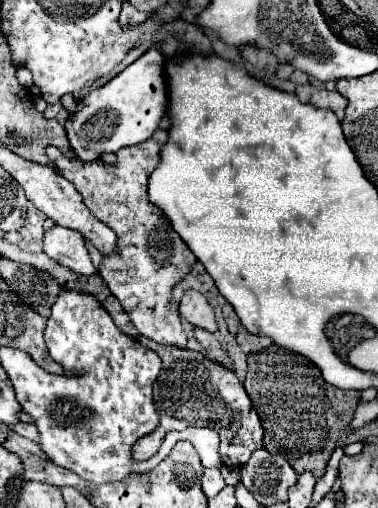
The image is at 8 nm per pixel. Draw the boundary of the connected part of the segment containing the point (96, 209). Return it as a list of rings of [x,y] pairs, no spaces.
[[[156,131],[150,139],[124,147],[118,151],[118,163],[108,165],[102,161],[82,163],[68,159],[56,147],[48,147],[48,157],[56,169],[74,183],[78,193],[84,197],[84,205],[90,213],[106,223],[118,235],[118,251],[114,255],[104,255],[98,273],[104,277],[112,295],[118,297],[124,311],[136,325],[140,335],[154,339],[160,345],[186,347],[186,331],[178,315],[178,301],[172,297],[172,289],[180,283],[196,263],[194,253],[182,243],[178,249],[178,235],[164,217],[164,213],[150,205],[146,183],[150,173],[160,161],[162,145],[168,133]]]

